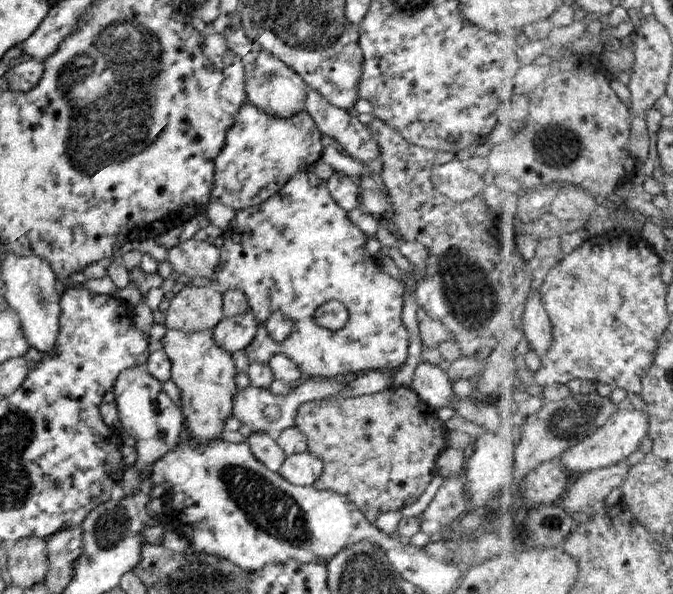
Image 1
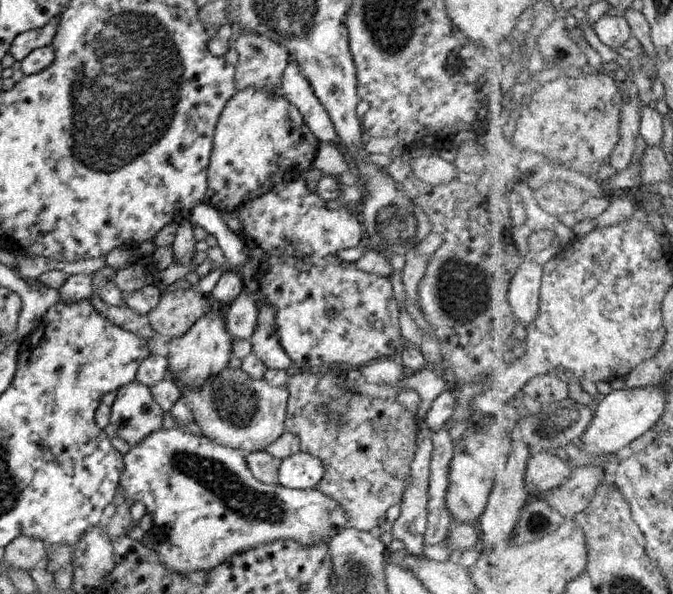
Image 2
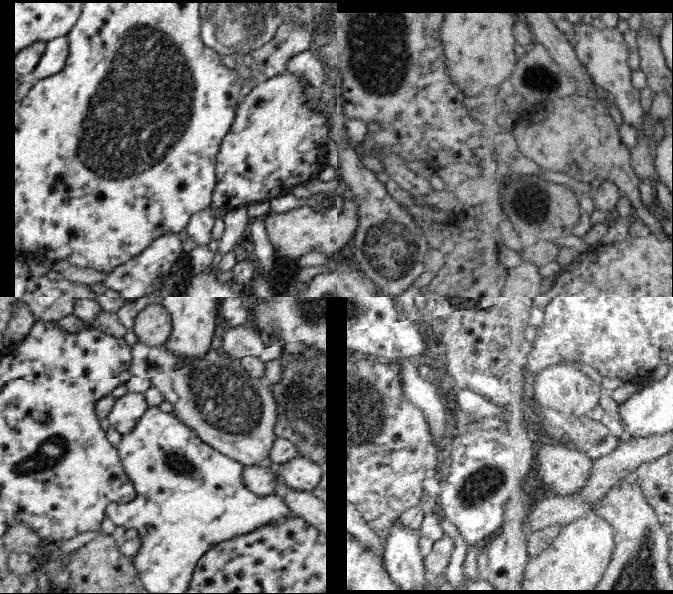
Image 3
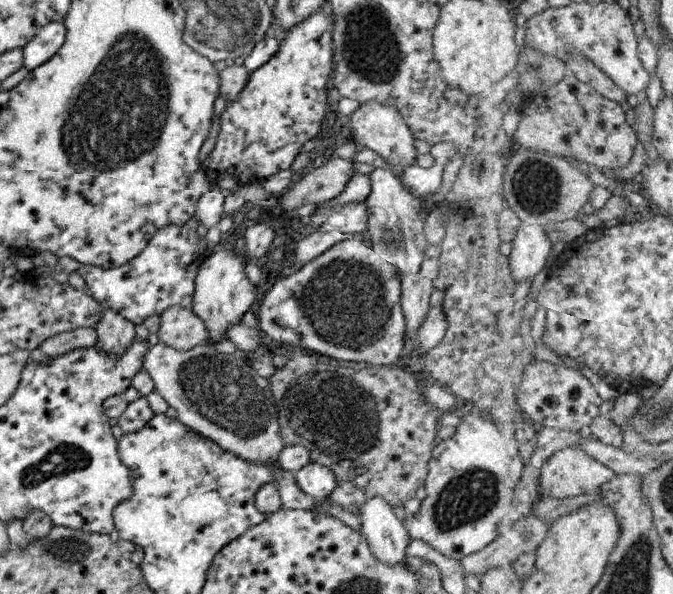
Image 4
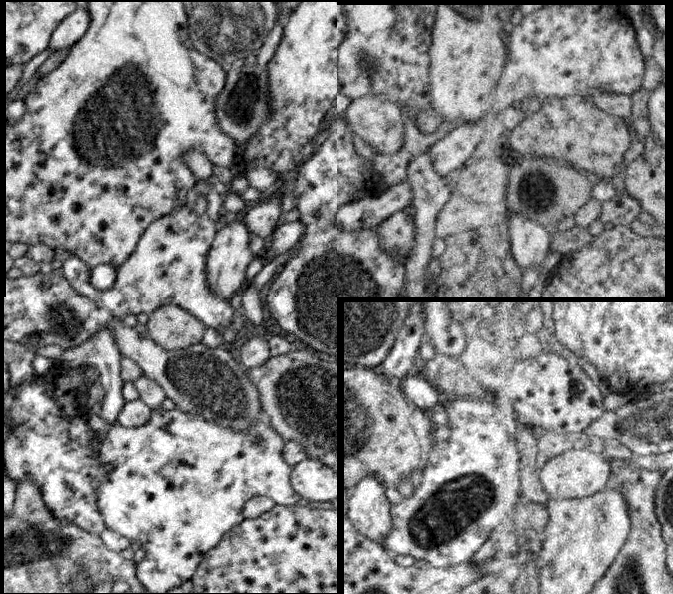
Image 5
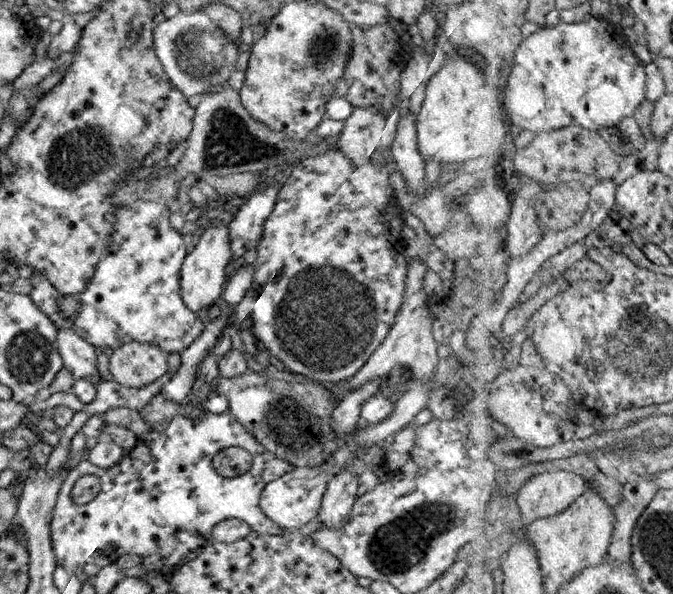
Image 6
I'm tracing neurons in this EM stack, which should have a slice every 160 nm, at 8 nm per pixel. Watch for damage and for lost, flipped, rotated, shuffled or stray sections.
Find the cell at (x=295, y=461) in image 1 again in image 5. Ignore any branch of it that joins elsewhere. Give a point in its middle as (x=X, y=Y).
(x=312, y=480)

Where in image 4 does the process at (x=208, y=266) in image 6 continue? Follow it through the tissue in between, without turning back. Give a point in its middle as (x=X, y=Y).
(x=222, y=294)

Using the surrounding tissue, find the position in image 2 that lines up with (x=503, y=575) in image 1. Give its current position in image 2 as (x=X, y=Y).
(x=498, y=573)

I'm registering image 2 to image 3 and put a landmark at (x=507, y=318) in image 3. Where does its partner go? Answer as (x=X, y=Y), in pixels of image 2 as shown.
(x=490, y=315)

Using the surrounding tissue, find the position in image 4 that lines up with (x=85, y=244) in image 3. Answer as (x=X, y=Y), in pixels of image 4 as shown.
(x=86, y=242)

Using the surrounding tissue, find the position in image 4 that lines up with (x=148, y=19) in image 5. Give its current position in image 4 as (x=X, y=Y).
(x=135, y=16)

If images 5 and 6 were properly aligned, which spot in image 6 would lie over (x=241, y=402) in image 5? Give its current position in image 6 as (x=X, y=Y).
(x=221, y=422)

